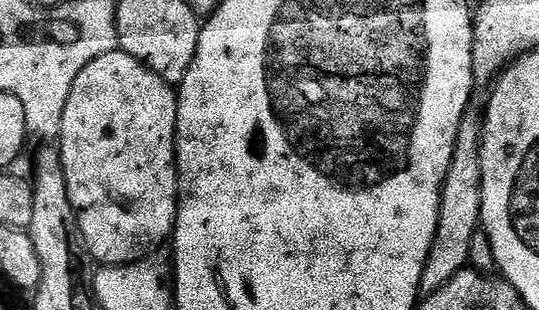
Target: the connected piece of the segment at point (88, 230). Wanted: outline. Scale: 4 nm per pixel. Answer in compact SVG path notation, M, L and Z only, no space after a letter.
M121 48L108 52L96 60L92 60L76 76L76 84L72 84L72 92L68 92L68 100L64 108L64 120L60 135L60 149L62 151L62 167L68 184L68 196L72 200L78 215L77 229L80 238L86 241L90 254L96 261L102 262L103 267L130 266L134 262L149 259L153 250L158 250L162 245L171 241L174 232L174 222L178 218L178 162L174 159L174 137L176 136L176 116L178 115L178 95L175 87L169 86L156 72L152 72L140 60L128 56Z

